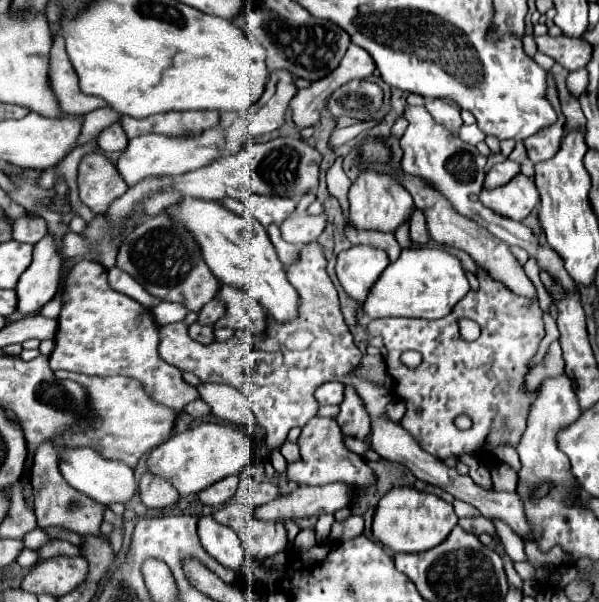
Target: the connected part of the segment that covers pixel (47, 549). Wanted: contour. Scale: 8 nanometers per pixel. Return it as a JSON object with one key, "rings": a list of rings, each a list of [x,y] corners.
{"rings":[[[49,540],[47,544],[43,544],[39,550],[37,550],[39,558],[45,560],[45,558],[51,558],[51,556],[59,556],[59,554],[65,554],[65,556],[79,556],[81,550],[69,542],[63,542],[63,540]]]}

